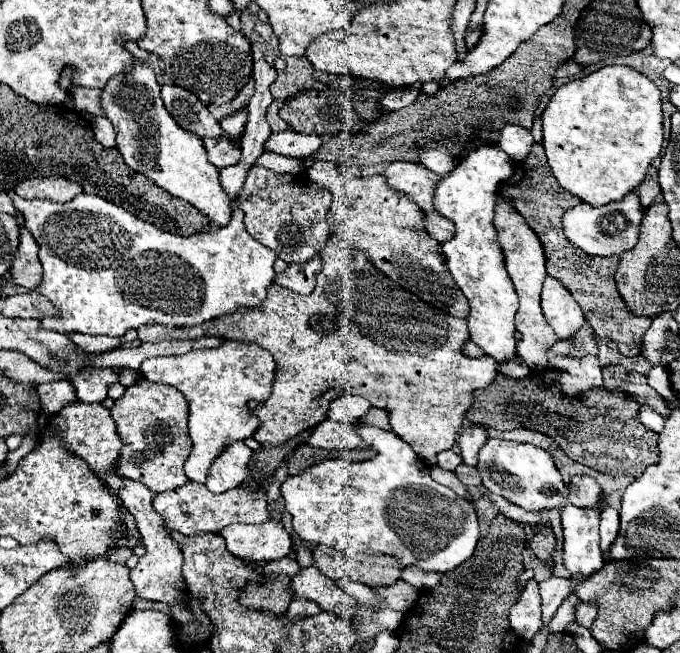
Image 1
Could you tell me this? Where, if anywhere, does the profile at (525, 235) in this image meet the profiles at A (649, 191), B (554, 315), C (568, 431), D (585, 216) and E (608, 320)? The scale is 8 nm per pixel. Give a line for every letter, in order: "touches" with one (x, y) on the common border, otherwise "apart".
A: apart
B: touches (542, 311)
C: touches (539, 368)
D: apart
E: touches (529, 227)

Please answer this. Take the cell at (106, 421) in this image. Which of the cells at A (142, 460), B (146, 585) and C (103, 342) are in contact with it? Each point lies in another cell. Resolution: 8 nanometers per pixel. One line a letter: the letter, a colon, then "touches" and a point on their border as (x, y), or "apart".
A: touches (121, 443)
B: touches (121, 485)
C: apart

